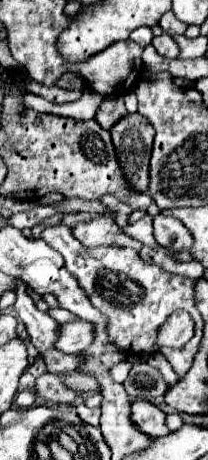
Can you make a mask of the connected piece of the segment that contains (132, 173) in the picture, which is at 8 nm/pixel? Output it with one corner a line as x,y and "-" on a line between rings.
138,112
128,113
126,117
112,125
110,135
126,179
138,191
146,191
154,129

